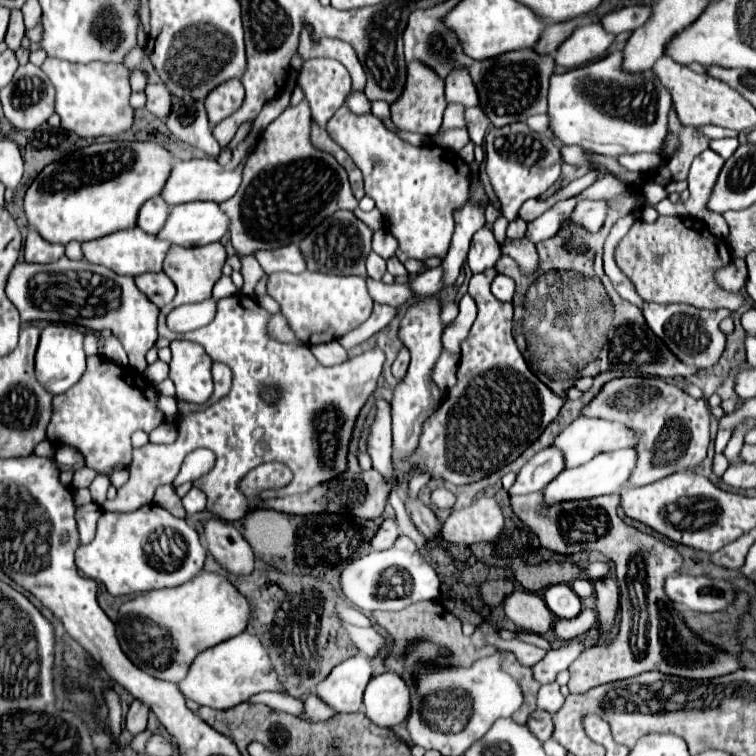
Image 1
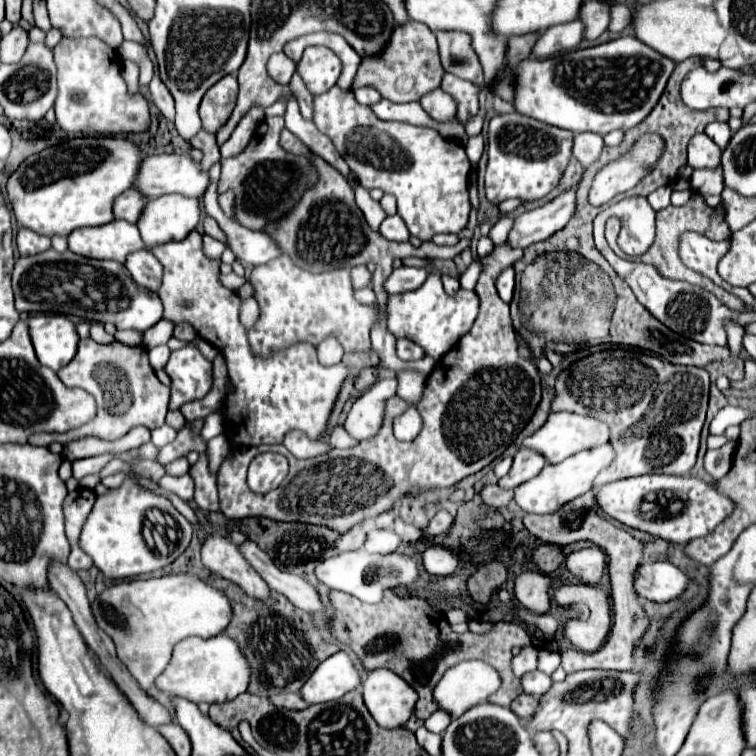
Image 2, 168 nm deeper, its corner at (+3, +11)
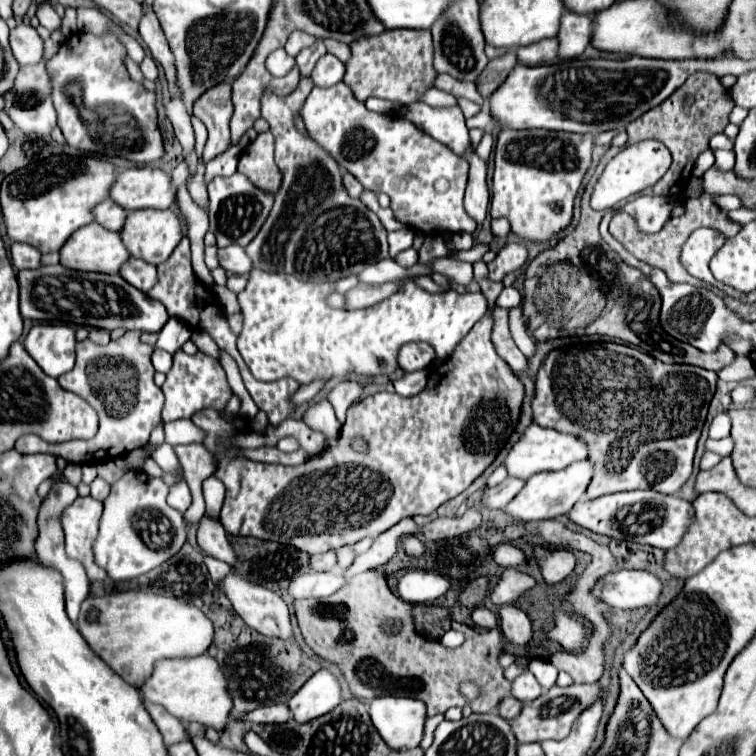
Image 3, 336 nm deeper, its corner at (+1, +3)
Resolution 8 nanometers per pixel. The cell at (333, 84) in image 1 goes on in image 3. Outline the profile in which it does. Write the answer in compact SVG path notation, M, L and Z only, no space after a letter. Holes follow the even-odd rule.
M330 53L322 55L312 71L312 81L318 87L336 85L338 81L342 81L342 77L344 77L344 63Z

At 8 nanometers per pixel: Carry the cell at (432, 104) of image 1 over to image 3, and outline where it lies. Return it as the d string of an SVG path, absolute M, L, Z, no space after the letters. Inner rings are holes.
M390 29L380 35L360 37L350 43L350 59L346 63L344 83L350 85L356 99L382 97L400 101L402 105L414 103L436 77L432 67L432 33L430 29Z

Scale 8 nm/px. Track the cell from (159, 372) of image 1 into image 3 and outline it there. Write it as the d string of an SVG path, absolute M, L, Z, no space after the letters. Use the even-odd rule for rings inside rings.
M154 349L154 353L152 353L152 365L154 365L156 371L168 373L168 369L172 365L172 355L166 353L166 351L162 351L162 349Z

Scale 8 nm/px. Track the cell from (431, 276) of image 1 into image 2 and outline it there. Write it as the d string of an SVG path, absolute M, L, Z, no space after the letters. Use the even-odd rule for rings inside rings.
M400 267L394 269L392 275L386 279L384 289L388 293L406 293L418 289L428 277L428 271L424 267Z

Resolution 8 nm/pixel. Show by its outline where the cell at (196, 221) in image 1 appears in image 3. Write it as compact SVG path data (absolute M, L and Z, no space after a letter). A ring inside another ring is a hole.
M142 209L142 211L128 213L126 223L124 223L122 231L120 231L120 237L122 237L122 243L126 245L126 249L128 249L128 253L132 257L144 259L150 265L160 265L172 255L174 247L180 243L182 225L184 223L182 223L180 215L176 211L170 211L170 209L164 209L164 211Z

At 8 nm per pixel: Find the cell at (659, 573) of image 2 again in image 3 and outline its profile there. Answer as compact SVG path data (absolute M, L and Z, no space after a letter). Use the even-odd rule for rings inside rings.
M612 571L596 581L592 587L592 595L616 609L634 609L634 607L648 607L656 603L660 597L662 583L648 571Z

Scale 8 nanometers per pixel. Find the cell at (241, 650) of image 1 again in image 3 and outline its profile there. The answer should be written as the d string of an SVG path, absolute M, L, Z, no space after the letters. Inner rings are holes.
M210 655L190 657L190 659L162 659L156 661L152 675L140 687L144 701L162 705L170 715L182 721L196 721L214 727L218 733L224 731L228 723L228 713L232 699L226 689L226 677L220 673L216 659Z

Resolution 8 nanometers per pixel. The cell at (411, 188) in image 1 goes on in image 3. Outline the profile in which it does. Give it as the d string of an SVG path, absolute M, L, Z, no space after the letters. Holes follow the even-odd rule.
M336 83L332 87L314 87L312 93L306 97L300 117L306 125L306 131L310 137L320 143L340 167L350 171L368 191L374 193L386 193L392 201L394 217L400 223L410 225L416 231L422 233L474 233L476 223L464 213L464 189L468 181L468 169L470 163L464 155L456 155L450 147L444 143L438 143L432 139L426 131L416 127L406 117L394 113L374 113L364 107L362 101L358 101L352 93L352 89L346 83Z

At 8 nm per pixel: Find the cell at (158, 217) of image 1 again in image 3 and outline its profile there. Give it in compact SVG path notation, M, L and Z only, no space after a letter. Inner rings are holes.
M104 199L100 205L92 207L92 215L94 215L94 223L102 225L104 229L118 231L124 227L124 217L128 213L120 209L120 205L116 205L112 199Z

